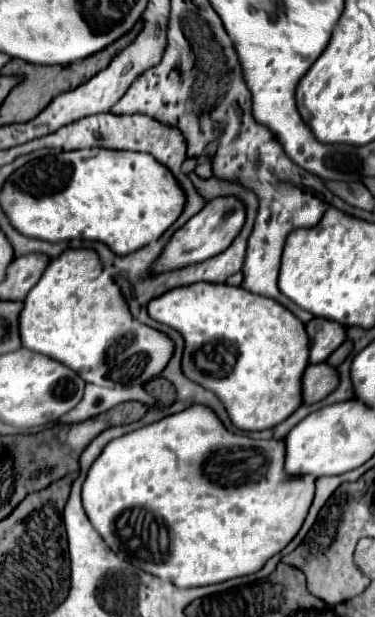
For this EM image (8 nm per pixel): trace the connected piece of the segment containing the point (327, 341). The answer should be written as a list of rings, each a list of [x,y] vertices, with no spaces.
[[[313,318],[305,326],[311,342],[311,356],[309,356],[311,364],[325,362],[347,338],[345,328],[341,328],[341,324],[329,324],[329,320]]]

